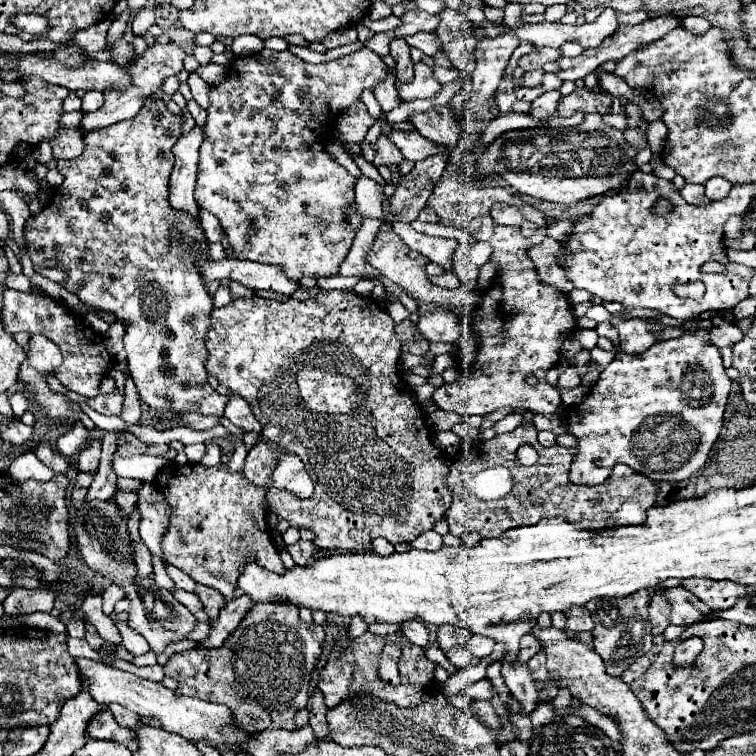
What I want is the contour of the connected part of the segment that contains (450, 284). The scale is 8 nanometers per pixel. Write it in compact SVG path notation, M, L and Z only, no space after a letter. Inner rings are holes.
M444 273L444 275L438 275L438 277L430 277L430 281L432 281L434 285L438 285L438 287L442 285L442 287L446 287L446 289L454 289L454 287L460 285L454 273Z

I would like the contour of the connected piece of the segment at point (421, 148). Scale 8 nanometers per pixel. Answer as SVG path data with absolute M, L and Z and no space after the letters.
M392 131L390 137L396 147L402 151L402 155L410 161L422 161L430 157L430 153L438 153L438 145L430 145L426 137L422 137L418 131Z

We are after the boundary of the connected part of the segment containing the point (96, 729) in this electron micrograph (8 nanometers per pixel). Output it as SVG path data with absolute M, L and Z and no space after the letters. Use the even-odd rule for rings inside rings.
M104 709L102 713L98 713L90 721L88 735L92 739L106 739L106 741L114 741L114 743L126 745L130 751L138 749L138 739L134 737L134 731L132 729L126 729L126 727L120 727L114 721L114 715L108 709Z

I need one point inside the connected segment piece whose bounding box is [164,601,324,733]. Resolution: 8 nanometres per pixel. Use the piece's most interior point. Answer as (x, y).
(262, 671)

